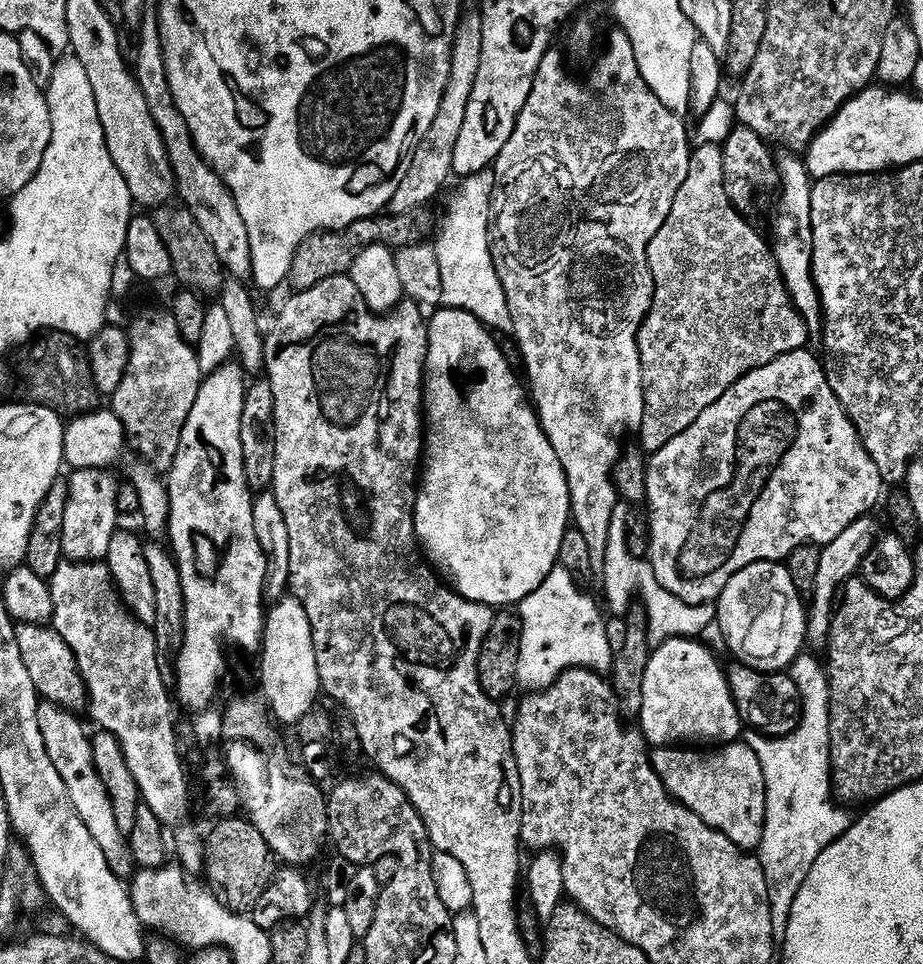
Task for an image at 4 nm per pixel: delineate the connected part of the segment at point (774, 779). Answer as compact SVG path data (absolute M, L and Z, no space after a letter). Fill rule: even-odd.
M800 655L790 669L804 702L804 715L796 731L783 738L769 738L756 730L749 731L746 736L750 750L754 750L758 762L762 762L762 774L766 778L768 802L758 859L770 885L772 920L780 930L787 929L796 895L813 864L824 849L836 843L850 827L848 812L836 802L832 792L830 676L825 665L823 668L808 655Z

